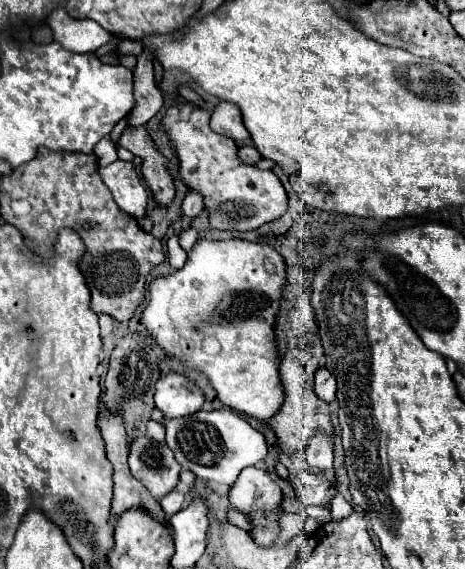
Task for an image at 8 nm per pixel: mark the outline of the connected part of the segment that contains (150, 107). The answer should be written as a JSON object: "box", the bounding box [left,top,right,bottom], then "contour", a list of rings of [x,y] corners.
{"box":[129,48,163,126],"contour":[[[145,48],[145,52],[137,58],[137,68],[133,70],[133,88],[135,88],[135,106],[133,106],[133,114],[129,124],[133,126],[141,126],[145,122],[149,122],[159,108],[163,106],[163,96],[159,92],[159,88],[155,86],[153,80],[153,64],[151,64],[151,50]]]}

